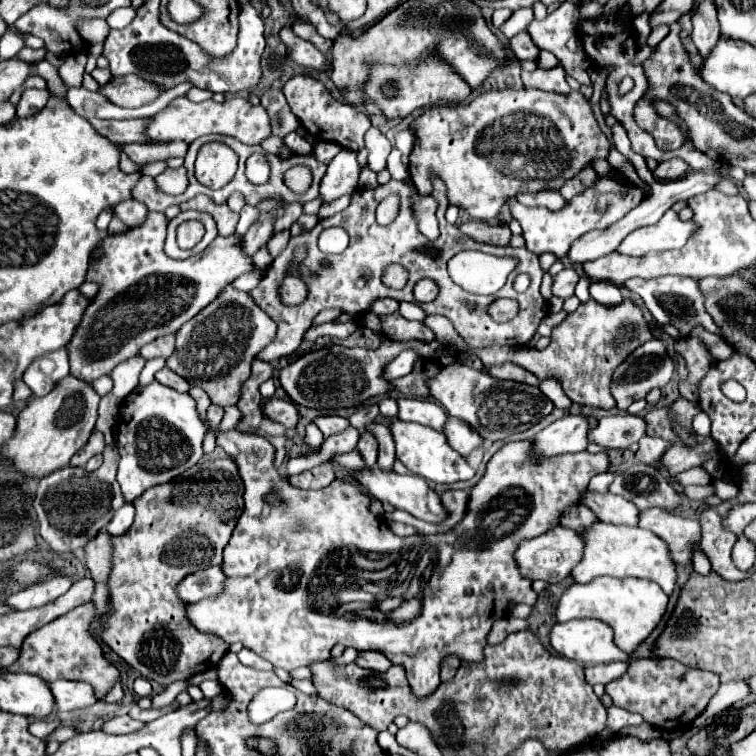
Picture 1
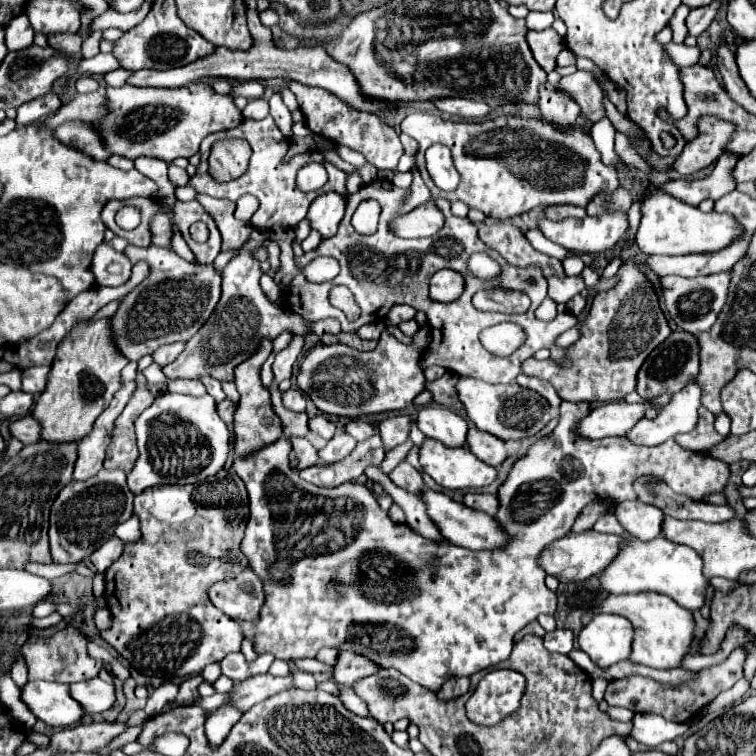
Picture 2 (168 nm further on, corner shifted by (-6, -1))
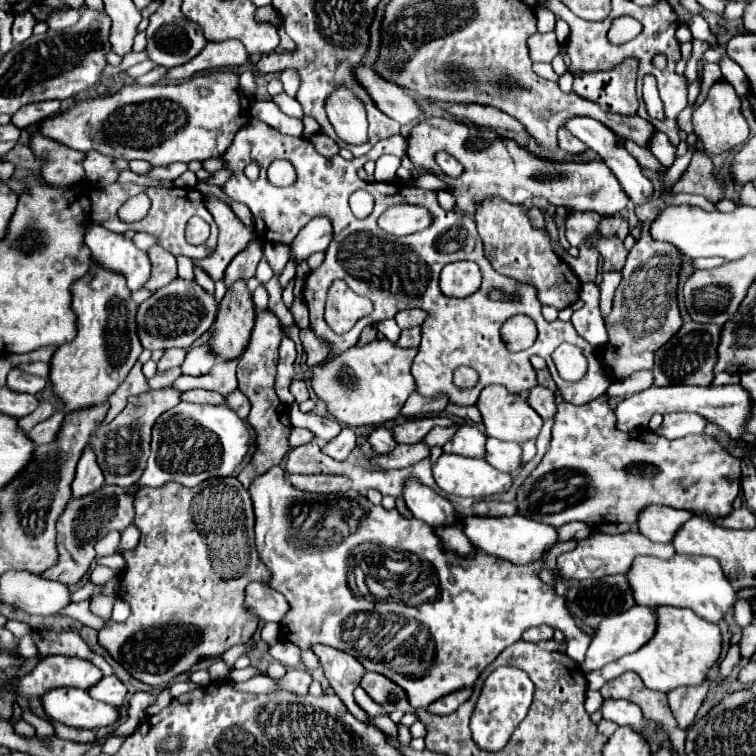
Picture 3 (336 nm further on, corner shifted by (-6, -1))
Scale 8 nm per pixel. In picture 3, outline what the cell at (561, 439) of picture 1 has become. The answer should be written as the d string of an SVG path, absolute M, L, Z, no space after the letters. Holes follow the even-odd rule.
M679 384L679 386L653 386L649 390L637 392L633 396L627 396L617 408L615 414L619 418L621 430L635 430L635 428L647 428L647 422L653 414L667 414L667 412L697 412L709 422L717 424L721 430L729 434L731 440L741 440L747 434L747 420L751 418L751 394L741 384L725 384L725 386L691 386L691 384Z

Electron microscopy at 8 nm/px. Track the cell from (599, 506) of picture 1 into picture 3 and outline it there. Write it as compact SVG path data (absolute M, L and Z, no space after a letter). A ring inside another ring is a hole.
M649 506L639 514L639 532L647 534L653 542L671 542L691 516L691 512L673 506Z

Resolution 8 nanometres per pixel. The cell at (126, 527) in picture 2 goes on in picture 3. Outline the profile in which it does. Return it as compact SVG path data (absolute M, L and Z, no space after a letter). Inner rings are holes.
M129 526L129 530L123 530L121 532L121 542L119 542L119 548L117 552L127 552L131 548L135 548L139 544L139 530L135 526Z

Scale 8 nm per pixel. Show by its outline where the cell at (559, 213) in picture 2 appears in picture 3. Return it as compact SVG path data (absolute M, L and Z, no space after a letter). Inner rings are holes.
M571 212L567 218L567 240L571 246L581 246L591 234L597 232L601 214L595 212Z

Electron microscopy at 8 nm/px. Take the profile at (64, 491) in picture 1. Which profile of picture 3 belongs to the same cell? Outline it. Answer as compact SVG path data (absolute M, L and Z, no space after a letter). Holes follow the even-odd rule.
M103 486L99 494L91 494L81 500L71 500L71 504L57 522L59 562L53 568L45 570L41 576L47 580L63 582L67 586L77 584L95 560L93 542L99 536L105 536L107 530L119 530L119 532L125 530L129 524L133 524L133 518L135 518L133 498L127 498L127 494L123 494L123 488L119 486Z

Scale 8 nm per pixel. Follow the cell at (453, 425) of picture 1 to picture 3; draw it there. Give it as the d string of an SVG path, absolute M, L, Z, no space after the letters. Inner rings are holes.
M487 438L485 460L499 472L517 474L521 468L521 446L515 446L515 442L499 442L495 438Z

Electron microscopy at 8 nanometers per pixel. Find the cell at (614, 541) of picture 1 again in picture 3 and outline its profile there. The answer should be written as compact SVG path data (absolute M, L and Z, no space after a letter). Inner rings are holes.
M675 554L675 558L669 560L637 558L635 566L631 566L627 576L637 604L691 608L697 616L713 624L719 624L721 618L731 612L733 604L739 600L739 590L733 588L723 574L719 560L707 556L691 558L685 554Z

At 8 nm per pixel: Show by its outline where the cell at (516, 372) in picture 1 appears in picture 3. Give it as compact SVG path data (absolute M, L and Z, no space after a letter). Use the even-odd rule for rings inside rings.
M537 386L535 390L529 392L529 404L531 408L535 408L535 412L545 420L545 418L553 418L555 416L555 396L553 392L549 392L543 386Z

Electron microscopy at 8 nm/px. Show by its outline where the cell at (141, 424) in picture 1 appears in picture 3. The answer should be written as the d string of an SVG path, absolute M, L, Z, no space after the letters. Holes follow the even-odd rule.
M181 402L179 406L171 408L167 414L155 422L153 440L151 440L151 456L147 468L139 482L143 486L165 486L167 482L179 482L183 486L197 486L203 480L217 478L217 476L233 476L239 464L245 460L251 448L251 428L245 420L241 420L229 406L203 406L203 404L187 404Z

